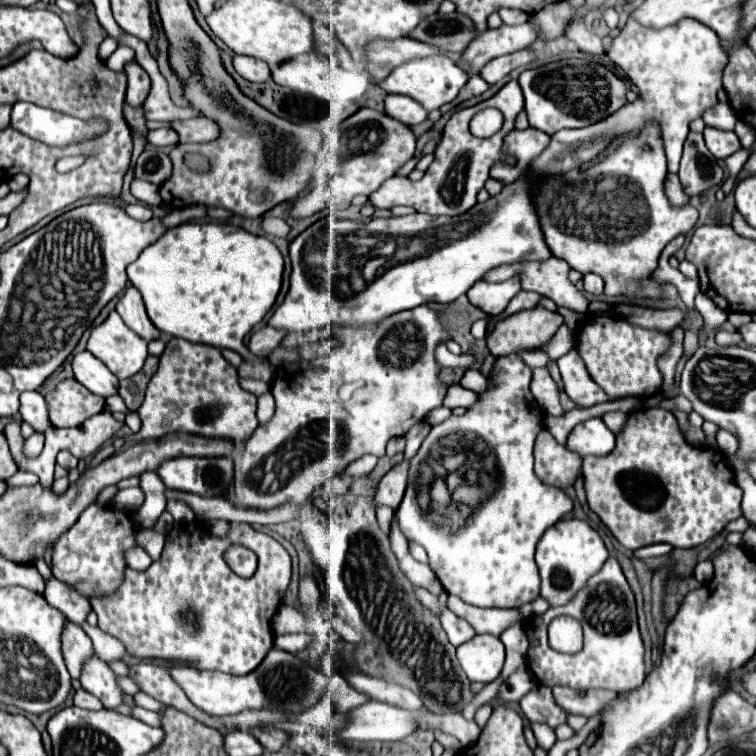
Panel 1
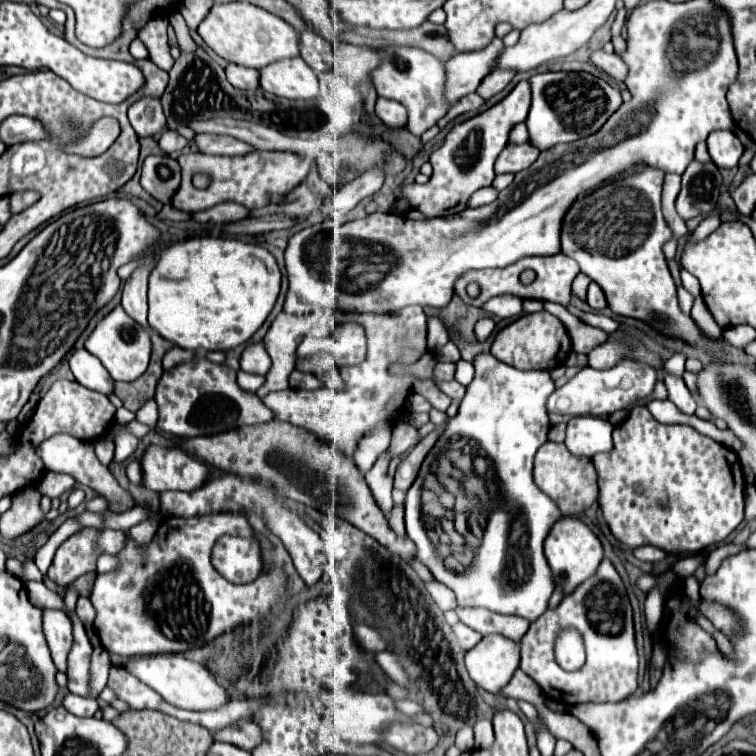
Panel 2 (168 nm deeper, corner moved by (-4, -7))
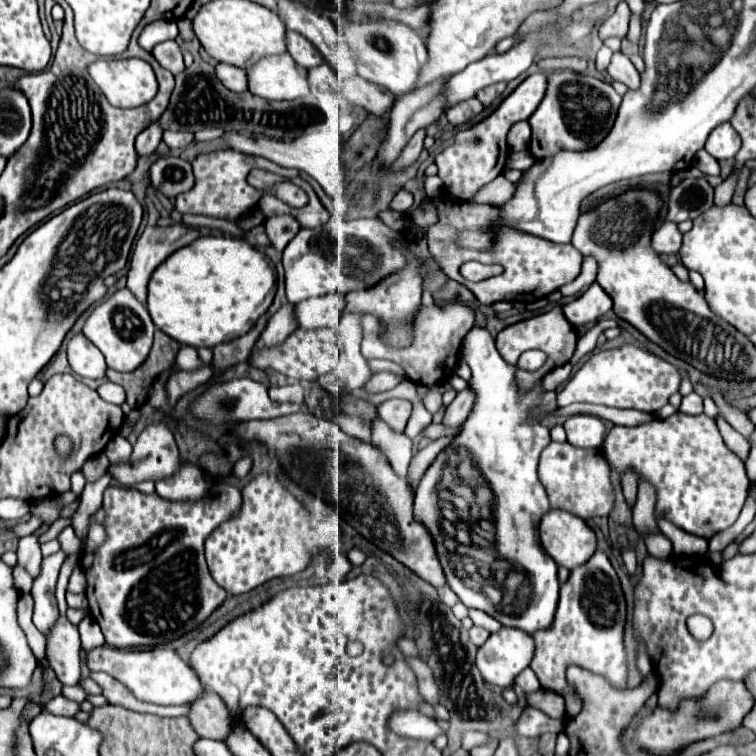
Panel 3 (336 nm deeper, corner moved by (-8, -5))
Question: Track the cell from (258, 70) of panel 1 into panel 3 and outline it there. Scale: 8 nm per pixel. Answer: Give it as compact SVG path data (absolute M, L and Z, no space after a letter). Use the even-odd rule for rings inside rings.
M217 63L215 75L229 91L235 91L235 93L247 91L247 73L243 69L227 65L227 63Z

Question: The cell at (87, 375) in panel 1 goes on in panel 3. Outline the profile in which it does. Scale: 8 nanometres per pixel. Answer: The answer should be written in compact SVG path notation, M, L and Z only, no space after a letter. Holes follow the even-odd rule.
M77 333L69 339L67 357L69 357L71 369L79 377L89 377L89 379L105 377L107 365L105 365L103 353L83 333Z

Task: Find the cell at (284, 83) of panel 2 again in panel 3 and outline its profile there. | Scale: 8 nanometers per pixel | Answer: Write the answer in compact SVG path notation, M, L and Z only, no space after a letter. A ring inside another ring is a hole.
M287 53L263 57L247 69L249 91L269 101L291 101L309 91L307 71Z

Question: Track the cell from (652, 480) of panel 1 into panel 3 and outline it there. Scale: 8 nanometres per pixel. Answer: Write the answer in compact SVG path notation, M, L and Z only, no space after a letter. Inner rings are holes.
M675 413L669 419L653 419L639 427L613 427L605 439L603 453L607 463L615 467L619 473L633 467L639 473L639 477L645 477L655 485L657 489L655 509L665 519L685 529L687 533L705 539L731 527L737 521L749 493L749 477L745 473L743 461L723 443L717 423L707 415L691 417L685 413Z

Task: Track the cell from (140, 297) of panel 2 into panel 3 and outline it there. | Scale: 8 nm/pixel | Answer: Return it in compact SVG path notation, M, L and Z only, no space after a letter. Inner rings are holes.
M183 223L169 227L147 227L143 231L135 245L127 273L127 287L141 303L147 299L147 281L155 267L159 267L173 251L189 245L197 237L201 237L199 231Z

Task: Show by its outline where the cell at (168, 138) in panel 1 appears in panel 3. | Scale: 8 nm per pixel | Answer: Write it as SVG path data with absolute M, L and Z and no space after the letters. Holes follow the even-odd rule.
M165 131L163 141L169 149L185 149L193 141L193 133L187 131Z

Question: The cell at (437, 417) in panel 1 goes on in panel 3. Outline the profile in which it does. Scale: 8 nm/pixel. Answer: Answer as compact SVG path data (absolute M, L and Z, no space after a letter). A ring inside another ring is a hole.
M427 389L425 395L423 395L423 405L429 413L435 413L439 407L441 407L441 393L437 389Z

